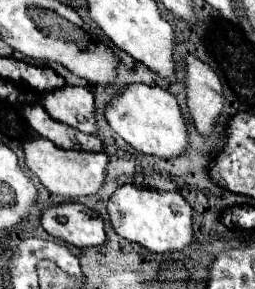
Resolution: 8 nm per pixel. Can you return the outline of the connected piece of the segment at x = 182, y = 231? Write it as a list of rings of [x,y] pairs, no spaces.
[[[126,183],[108,199],[108,215],[120,237],[140,243],[154,253],[182,251],[192,243],[192,209],[180,193],[144,189]]]

